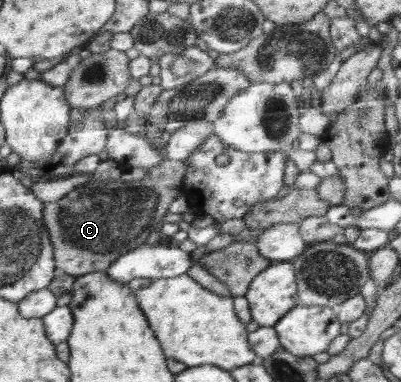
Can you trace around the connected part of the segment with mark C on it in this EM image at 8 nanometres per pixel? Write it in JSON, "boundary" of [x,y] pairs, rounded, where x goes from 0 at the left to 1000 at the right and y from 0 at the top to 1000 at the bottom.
{"boundary":[[[414,387],[399,393],[409,424],[399,437],[374,445],[364,466],[349,476],[247,479],[237,471],[214,487],[195,490],[145,529],[120,529],[112,545],[112,576],[122,607],[130,607],[135,649],[142,654],[147,712],[185,723],[209,723],[224,712],[267,709],[302,673],[354,641],[374,623],[374,613],[399,607],[409,565],[419,560],[429,529],[456,510],[461,469],[471,448],[464,421],[424,419]]]}

